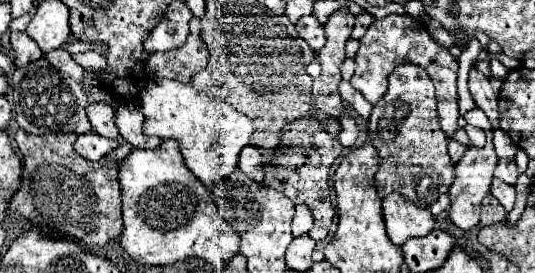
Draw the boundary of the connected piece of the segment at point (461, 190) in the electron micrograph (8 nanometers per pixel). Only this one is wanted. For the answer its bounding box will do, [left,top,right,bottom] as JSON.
[449,131,497,229]

